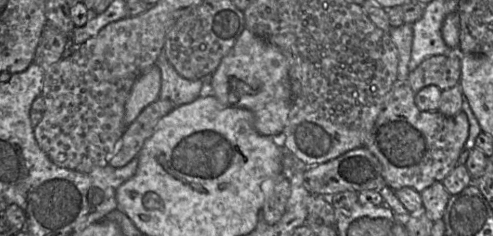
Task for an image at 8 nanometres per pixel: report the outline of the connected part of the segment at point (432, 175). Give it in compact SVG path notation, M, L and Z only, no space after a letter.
M397 79L364 146L380 161L383 178L390 188L398 190L403 187L411 187L421 193L435 182L442 182L458 165L459 156L464 150L469 135L469 121L463 111L454 116L445 116L438 110L422 111L415 104L414 96L415 93L407 79Z

